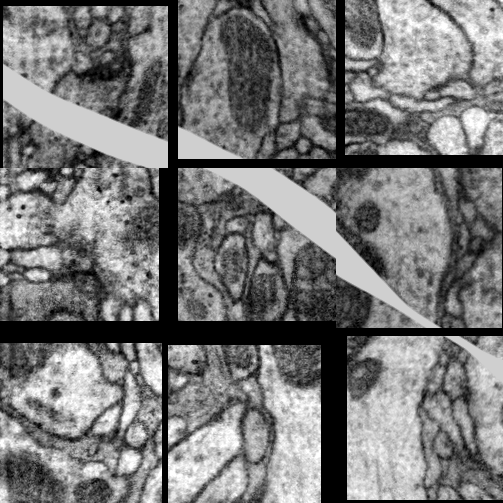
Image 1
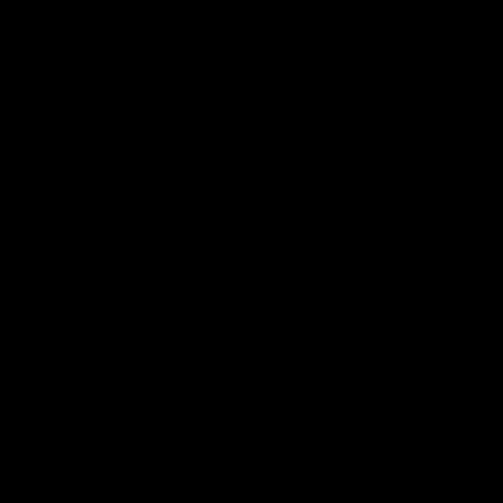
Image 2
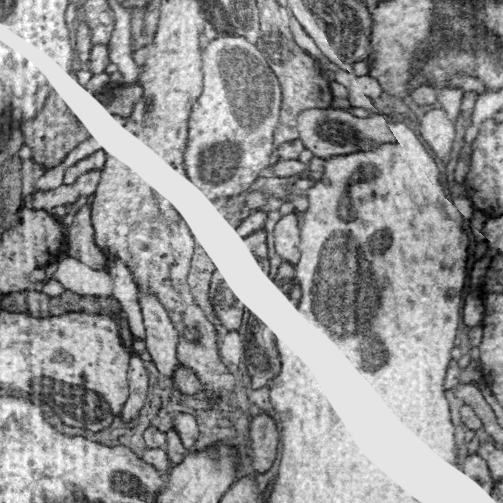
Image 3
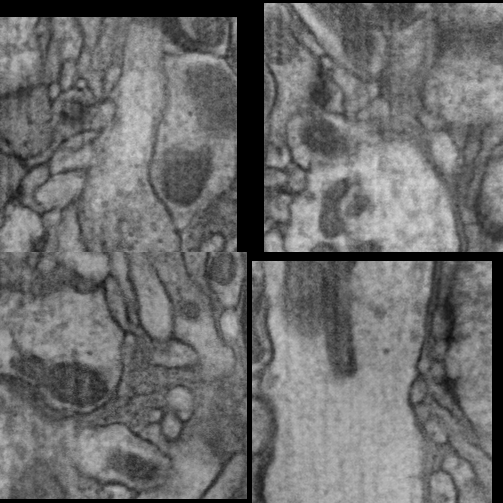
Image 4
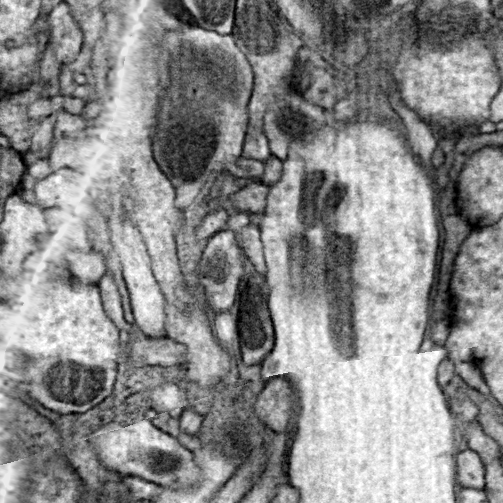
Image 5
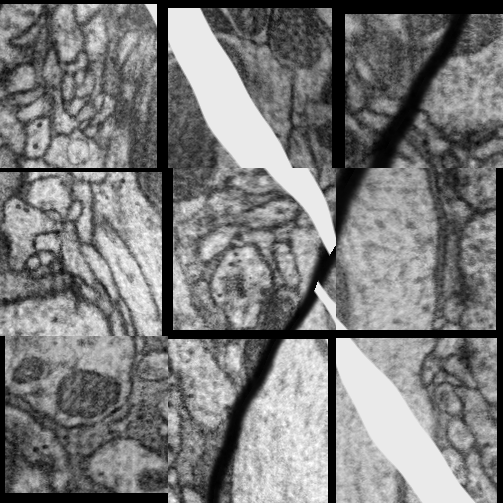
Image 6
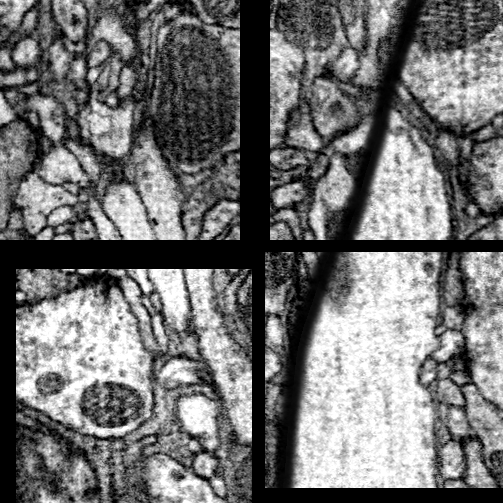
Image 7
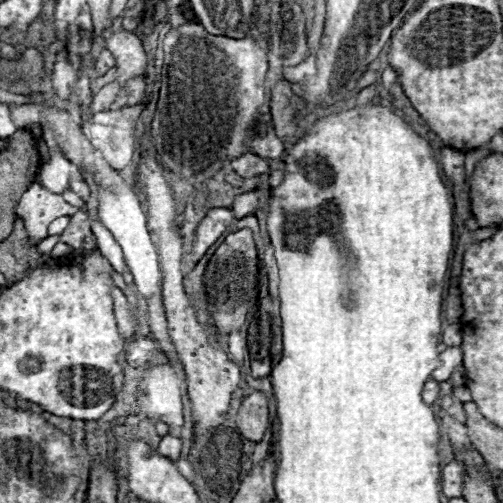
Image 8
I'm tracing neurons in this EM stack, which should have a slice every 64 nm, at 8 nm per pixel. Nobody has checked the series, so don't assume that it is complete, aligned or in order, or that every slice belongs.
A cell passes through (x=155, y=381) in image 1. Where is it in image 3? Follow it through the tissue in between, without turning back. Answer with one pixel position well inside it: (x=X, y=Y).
(x=162, y=338)

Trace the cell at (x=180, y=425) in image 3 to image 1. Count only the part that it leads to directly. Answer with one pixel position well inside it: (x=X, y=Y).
(x=174, y=428)

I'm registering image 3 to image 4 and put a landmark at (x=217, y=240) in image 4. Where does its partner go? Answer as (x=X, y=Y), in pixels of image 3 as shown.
(x=256, y=216)

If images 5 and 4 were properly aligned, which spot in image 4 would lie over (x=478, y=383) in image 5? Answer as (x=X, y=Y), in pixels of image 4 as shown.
(x=451, y=404)

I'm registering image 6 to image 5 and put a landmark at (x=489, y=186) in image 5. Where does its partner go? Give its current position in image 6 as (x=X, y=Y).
(x=489, y=172)

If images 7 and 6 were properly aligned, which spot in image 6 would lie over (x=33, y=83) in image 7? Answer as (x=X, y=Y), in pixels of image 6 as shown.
(x=22, y=106)

